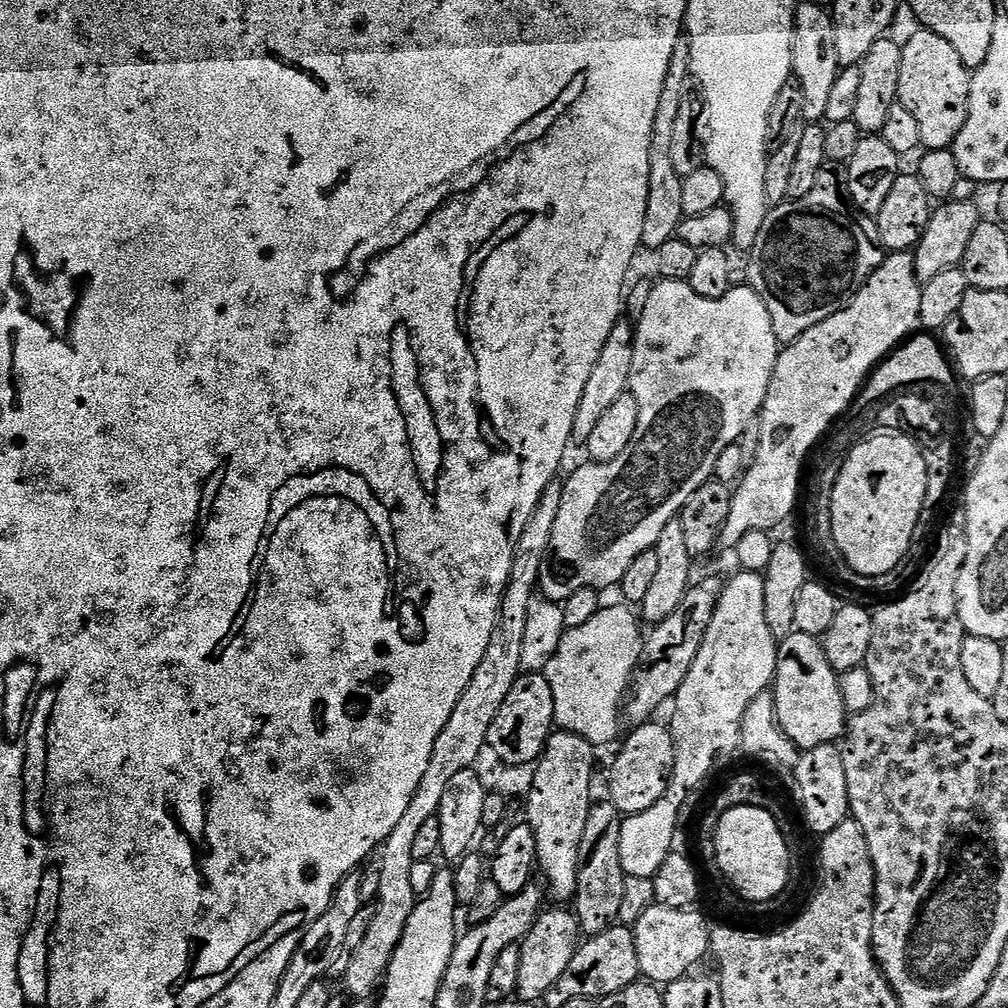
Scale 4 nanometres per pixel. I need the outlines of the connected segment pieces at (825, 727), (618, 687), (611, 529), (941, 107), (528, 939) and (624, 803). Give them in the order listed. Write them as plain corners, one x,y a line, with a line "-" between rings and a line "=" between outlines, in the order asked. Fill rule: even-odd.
793,632
778,644
774,681
776,700
780,703
778,725
800,750
839,741
846,731
846,713
840,693
840,676
832,669
823,643
805,632
=
619,603
613,608
601,607
600,612
590,622
586,622
586,626
567,629
554,658
550,658
542,673
550,682
550,690
554,690
555,727
578,734
593,746
612,743
615,745
621,739
622,705
629,695
633,675
644,654
646,640
642,634
640,637
639,630
632,625
633,609
627,603
=
661,279
661,284
648,296
644,309
640,312
640,321
634,324
634,339
632,341
632,378
630,381
630,394
638,402
641,413
652,412
652,432
641,435
632,441
618,458
614,458
608,464
587,462
572,477
564,480
564,493
562,494
561,509
558,510
557,521
554,522
553,533
550,534
550,542
547,559
541,566
538,592
543,599
553,602
568,600
578,590
595,588
605,590
621,583
624,575
632,569
632,565
641,559
648,551
655,549
659,542
659,536
666,524
677,519
687,509
688,501
700,489
703,484
713,479
712,471
720,460
720,455
728,447
735,445
740,436
746,430
748,423
755,421
764,406
764,399
770,390
770,382
774,374
774,366
782,351
782,345
774,334
774,326
770,322
770,310
766,310
766,302
750,286
733,286
726,295
715,300
714,298
702,298
692,288
692,285
683,280
=
921,30
902,45
902,70
898,74
898,100
914,114
922,134
922,145
928,152
951,149
960,131
966,126
972,76
970,69
958,58
958,50
938,34
=
543,911
520,942
521,968
516,994
524,1002
542,1000
560,980
576,953
581,937
580,924
571,911
=
655,722
633,727
632,733
619,745
620,753
612,764
612,777
608,780
610,801
617,813
636,816
650,810
667,792
675,766
675,742
671,731

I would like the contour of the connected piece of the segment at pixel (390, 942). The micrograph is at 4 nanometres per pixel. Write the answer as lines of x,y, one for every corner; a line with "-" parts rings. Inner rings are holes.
412,863
404,865
404,884
384,884
384,880
380,876
377,877
378,902
376,908
344,974
344,984
353,999
368,1000
372,998
372,992
375,988
377,991
378,985
387,973
389,963
392,961
393,952
404,936
410,914
413,913
418,903
418,897
411,886
411,866

